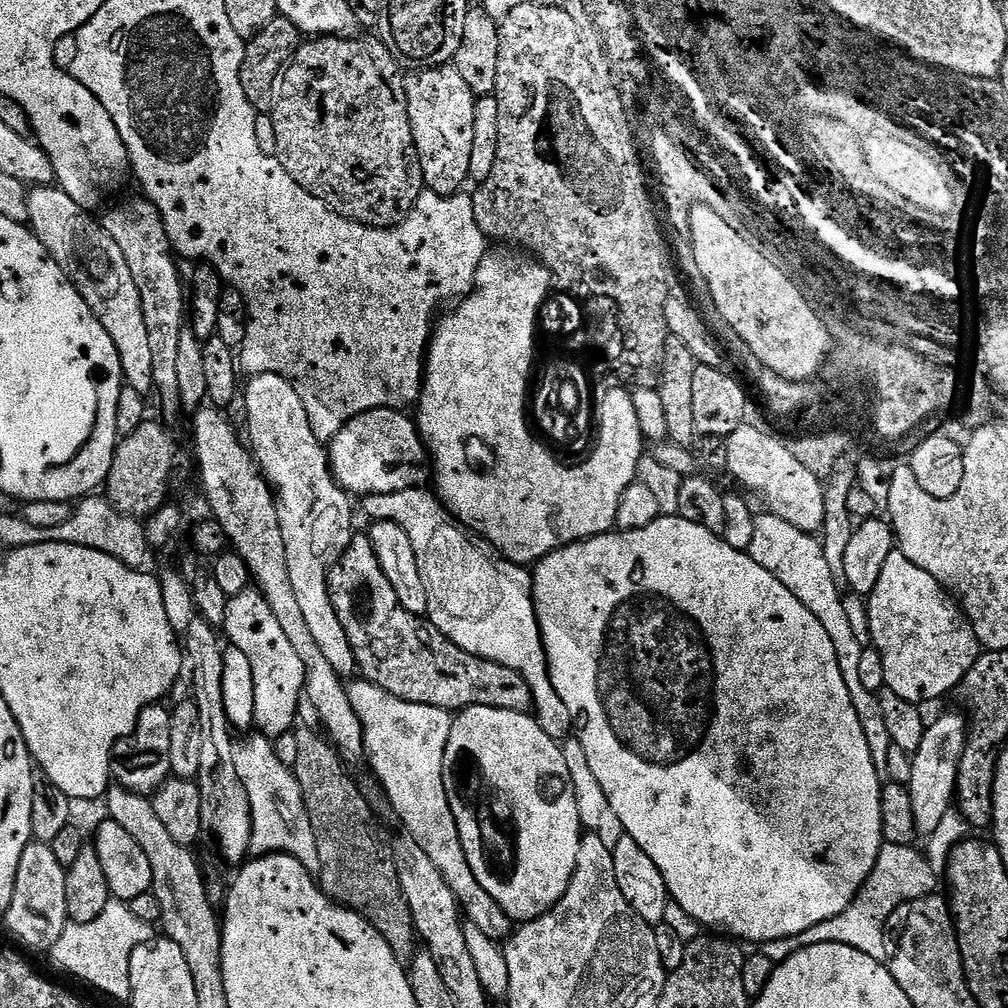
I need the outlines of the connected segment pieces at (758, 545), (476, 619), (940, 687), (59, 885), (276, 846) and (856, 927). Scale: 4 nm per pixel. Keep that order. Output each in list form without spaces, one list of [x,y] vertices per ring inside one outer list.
[[[762,514],[756,516],[750,555],[763,568],[776,575],[826,628],[826,634],[830,634],[830,642],[834,644],[834,650],[838,656],[838,666],[842,670],[842,678],[846,680],[846,690],[850,690],[850,694],[854,698],[859,697],[862,663],[861,641],[854,634],[854,630],[850,630],[844,600],[842,595],[840,596],[841,585],[836,582],[830,572],[821,541],[815,535],[809,534],[805,529],[797,526],[791,519],[780,516],[762,516]]]
[[[389,492],[373,494],[367,497],[368,512],[373,521],[393,520],[401,524],[414,546],[414,554],[418,558],[420,572],[428,585],[428,610],[430,623],[438,629],[450,642],[454,642],[471,656],[479,656],[482,660],[492,660],[513,671],[523,674],[529,685],[534,686],[534,715],[542,730],[552,740],[563,741],[569,735],[568,712],[570,708],[561,696],[554,691],[550,683],[550,670],[546,665],[544,646],[540,634],[539,621],[535,609],[535,593],[533,575],[523,569],[523,565],[501,556],[499,551],[479,535],[471,537],[453,514],[435,495],[428,492]]]
[[[894,550],[886,558],[886,563],[882,565],[882,574],[878,574],[878,586],[874,586],[872,593],[866,598],[866,607],[868,609],[868,636],[874,647],[880,651],[880,664],[884,667],[884,680],[887,691],[900,696],[904,700],[913,702],[921,702],[920,700],[936,700],[939,696],[947,694],[951,688],[958,688],[962,683],[972,666],[974,666],[977,658],[982,653],[982,645],[976,639],[972,625],[969,624],[967,616],[964,615],[959,603],[931,576],[926,570],[922,570],[922,566],[918,566],[914,562],[910,562],[910,558],[906,558],[903,552]]]
[[[33,842],[22,856],[16,875],[14,898],[2,918],[8,928],[28,948],[47,953],[57,942],[65,927],[70,924],[68,915],[68,872],[65,865],[54,858],[51,843]]]
[[[255,735],[239,754],[232,754],[230,758],[251,806],[251,855],[271,856],[274,852],[287,852],[301,858],[307,857],[314,844],[314,829],[305,789],[291,767],[280,763],[274,742],[267,735]]]
[[[888,842],[880,850],[880,857],[874,870],[862,886],[862,890],[854,898],[854,902],[842,914],[822,922],[818,926],[810,926],[797,936],[769,940],[763,945],[762,954],[766,958],[779,962],[790,958],[798,950],[809,948],[822,942],[838,942],[846,946],[854,946],[866,954],[880,958],[884,952],[884,927],[892,915],[917,900],[920,896],[931,896],[937,891],[936,872],[932,869],[933,861],[923,856],[908,842]]]

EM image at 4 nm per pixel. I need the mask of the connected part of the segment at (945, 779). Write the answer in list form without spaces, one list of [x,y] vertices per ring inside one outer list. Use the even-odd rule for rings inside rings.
[[[948,712],[925,727],[922,742],[911,757],[912,769],[906,779],[906,791],[912,799],[912,823],[917,833],[931,834],[938,830],[938,822],[949,815],[951,808],[948,807],[954,804],[956,773],[965,743],[966,720],[956,712]]]

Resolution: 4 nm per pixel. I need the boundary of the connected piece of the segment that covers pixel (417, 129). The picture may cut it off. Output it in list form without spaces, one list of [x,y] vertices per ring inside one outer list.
[[[452,66],[422,73],[413,84],[407,85],[406,91],[412,142],[423,183],[434,192],[455,193],[472,168],[472,151],[476,148],[477,93]]]

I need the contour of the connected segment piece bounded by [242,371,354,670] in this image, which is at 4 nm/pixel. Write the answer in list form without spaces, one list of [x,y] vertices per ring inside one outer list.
[[[275,371],[262,372],[259,376],[253,376],[247,381],[248,389],[243,389],[244,408],[248,411],[248,436],[246,432],[246,440],[250,445],[250,451],[256,457],[256,463],[260,466],[260,471],[263,472],[265,480],[272,485],[276,503],[280,510],[280,529],[284,535],[284,545],[286,545],[286,562],[288,563],[288,573],[290,574],[290,586],[294,590],[294,598],[298,598],[298,607],[302,610],[302,618],[306,620],[306,630],[310,630],[311,637],[318,644],[318,650],[322,650],[322,654],[326,658],[326,662],[330,662],[330,666],[334,666],[338,670],[345,670],[352,664],[352,644],[348,641],[348,636],[344,633],[344,628],[340,625],[340,616],[336,613],[336,608],[332,605],[332,596],[328,593],[328,575],[333,575],[334,569],[339,565],[342,554],[350,546],[354,535],[352,529],[352,500],[353,497],[340,485],[336,475],[332,473],[332,465],[329,461],[325,445],[322,443],[319,436],[316,436],[312,430],[312,422],[310,419],[310,410],[304,406],[303,400],[296,393],[291,382],[284,377],[284,374],[277,374]]]

